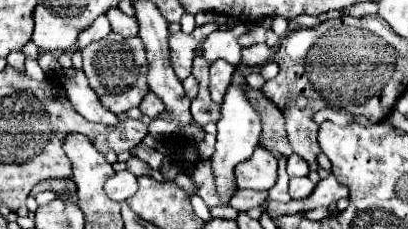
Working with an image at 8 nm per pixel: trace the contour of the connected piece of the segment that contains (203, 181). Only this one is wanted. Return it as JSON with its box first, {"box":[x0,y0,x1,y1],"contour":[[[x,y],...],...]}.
{"box":[190,159,220,207],"contour":[[[198,159],[196,165],[190,169],[190,177],[198,189],[198,195],[204,199],[208,207],[220,205],[220,197],[216,195],[216,183],[214,183],[214,171],[210,159]]]}

